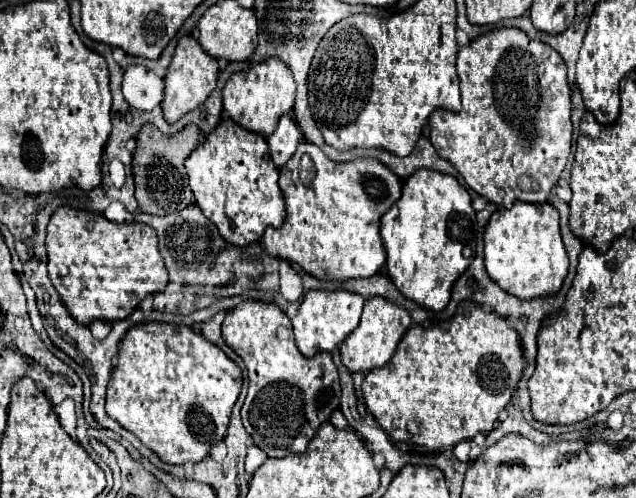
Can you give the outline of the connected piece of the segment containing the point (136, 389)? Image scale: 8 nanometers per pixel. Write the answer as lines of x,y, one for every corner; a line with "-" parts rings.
138,323
128,329
120,343
118,365
112,371
106,413
124,429
134,433
142,445
152,449
164,463
186,465
202,461
210,447
224,439
232,407
242,389
242,371
220,349
214,349
192,327
174,327
168,323

